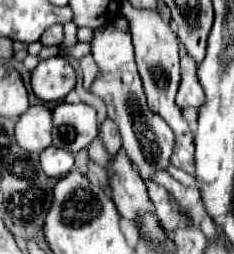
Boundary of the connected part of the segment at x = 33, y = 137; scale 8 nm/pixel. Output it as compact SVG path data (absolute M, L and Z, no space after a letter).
M34 105L18 119L16 141L26 151L44 151L52 143L52 113L46 105Z

